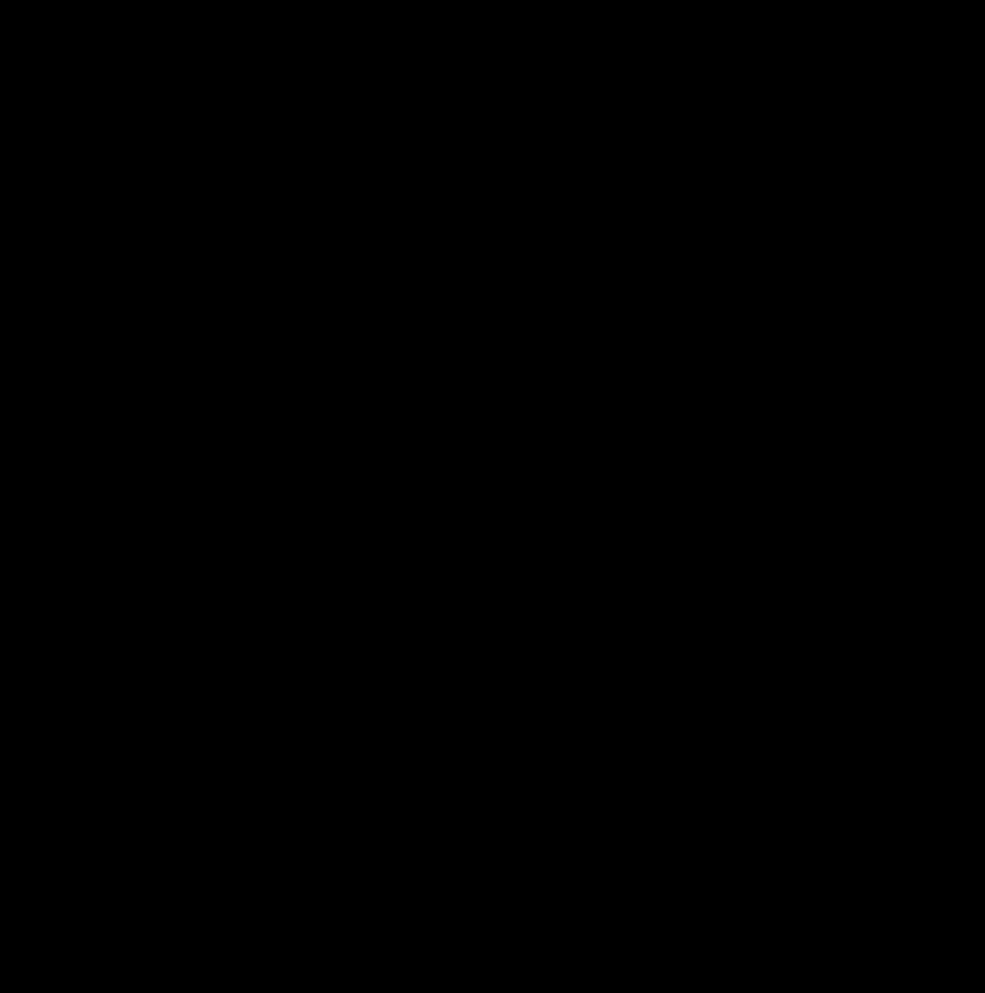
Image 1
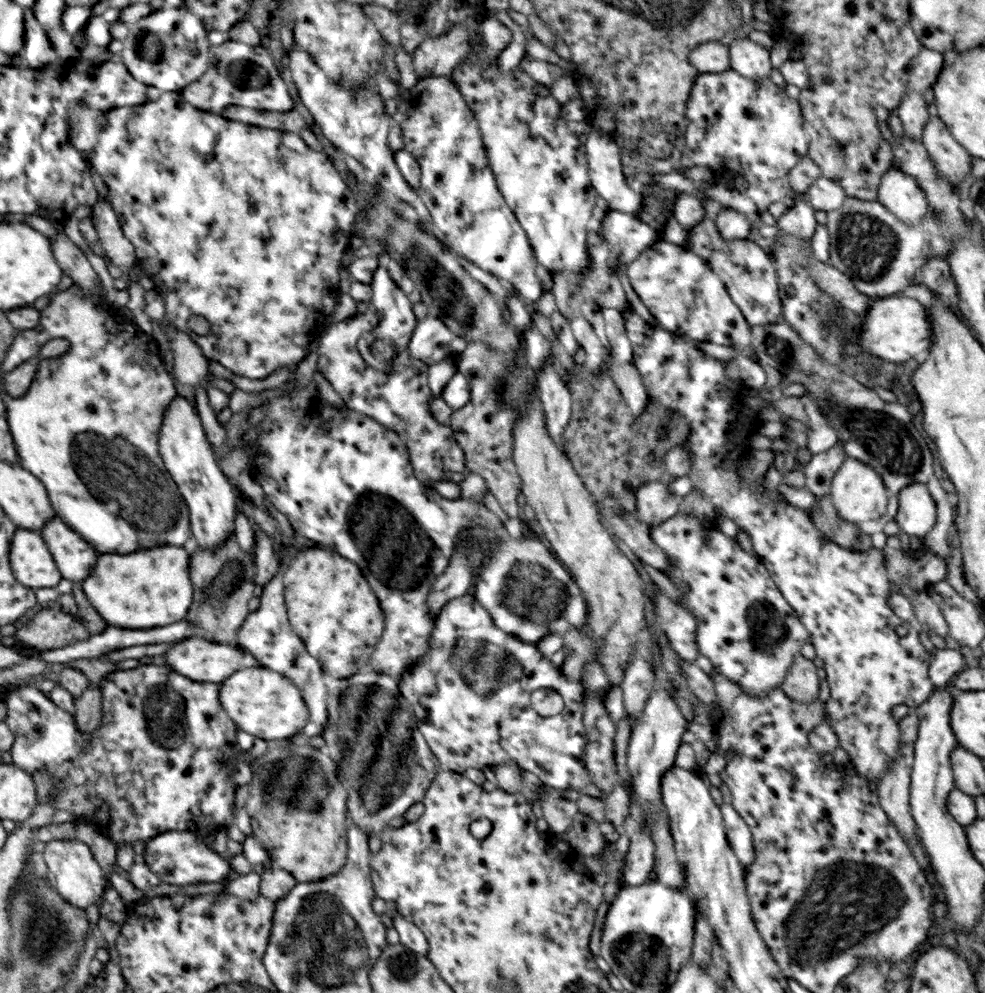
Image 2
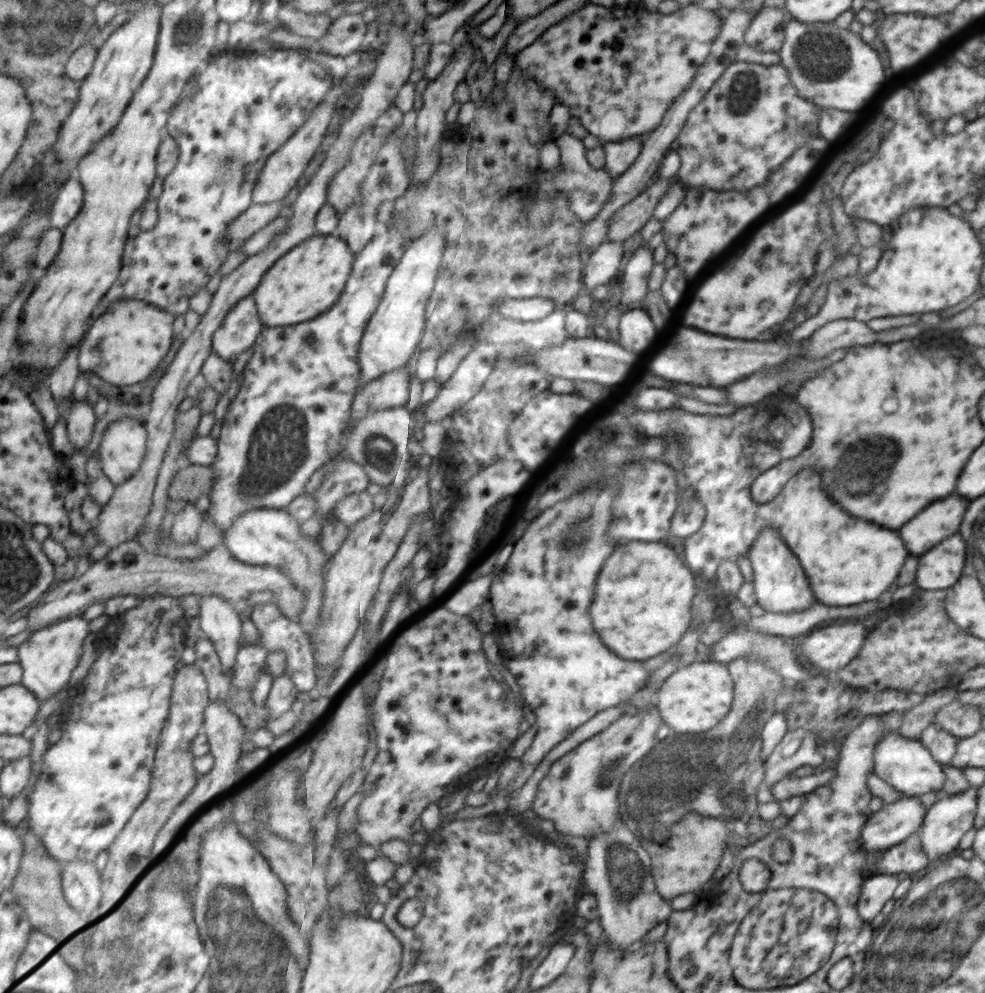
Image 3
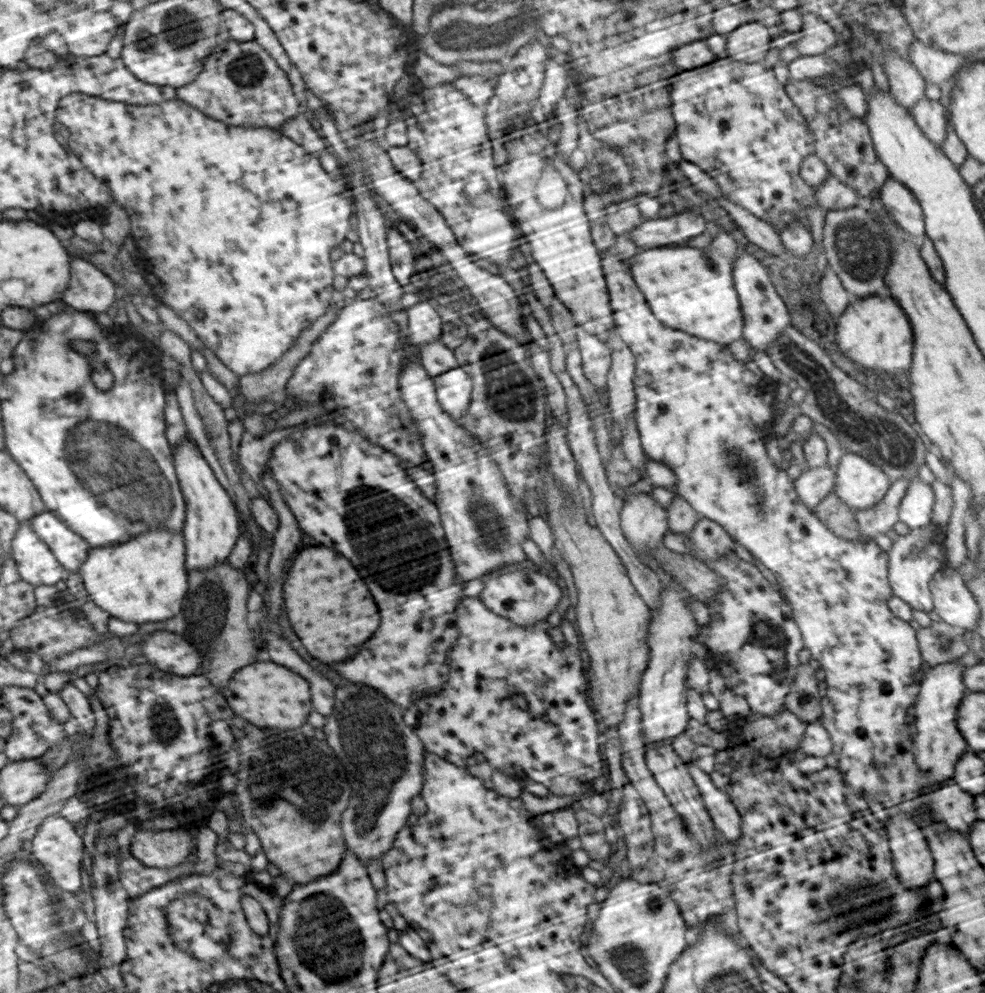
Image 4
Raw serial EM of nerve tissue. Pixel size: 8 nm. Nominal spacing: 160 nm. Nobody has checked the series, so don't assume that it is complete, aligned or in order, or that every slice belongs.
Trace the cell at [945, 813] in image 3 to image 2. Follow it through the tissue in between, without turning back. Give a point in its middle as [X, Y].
[79, 880]

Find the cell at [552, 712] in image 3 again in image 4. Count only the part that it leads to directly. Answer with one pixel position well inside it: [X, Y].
[353, 496]

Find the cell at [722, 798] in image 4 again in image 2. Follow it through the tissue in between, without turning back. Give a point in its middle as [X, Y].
[739, 836]

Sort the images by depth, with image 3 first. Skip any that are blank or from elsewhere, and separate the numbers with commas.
3, 4, 2

